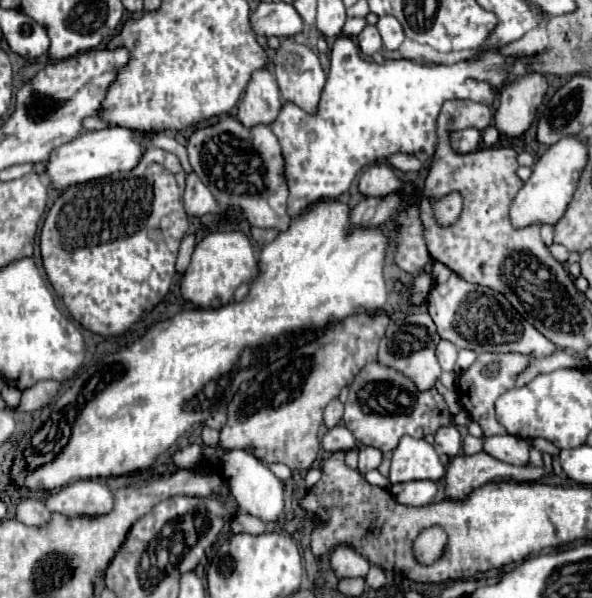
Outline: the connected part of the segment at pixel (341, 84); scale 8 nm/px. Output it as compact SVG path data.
M340 35L332 47L332 67L328 73L326 87L322 91L322 99L318 105L316 115L308 115L300 107L286 103L276 117L276 121L270 125L274 135L278 135L278 141L282 145L282 153L286 157L286 179L290 189L288 199L288 215L294 219L298 217L310 203L316 203L320 199L334 199L350 189L356 173L362 169L362 165L368 165L378 159L386 159L390 153L410 153L416 155L422 163L430 161L436 151L438 131L436 131L436 119L440 113L440 107L446 101L454 99L468 99L484 105L492 105L496 99L496 89L488 81L478 81L474 77L488 77L496 79L502 77L500 73L506 73L506 65L514 63L516 57L504 57L500 53L480 53L474 61L462 61L456 65L420 65L414 61L384 61L384 63L368 63L360 59L358 45L348 35Z

